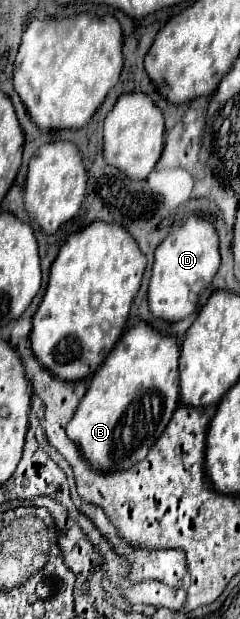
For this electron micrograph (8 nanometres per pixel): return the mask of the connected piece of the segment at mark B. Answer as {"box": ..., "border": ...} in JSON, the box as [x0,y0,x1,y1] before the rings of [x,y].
{"box":[66,322,180,470],"border":[[[146,322],[130,326],[120,336],[110,356],[92,376],[90,388],[66,430],[96,470],[128,470],[160,438],[180,402],[178,358],[176,338],[160,334]]]}

